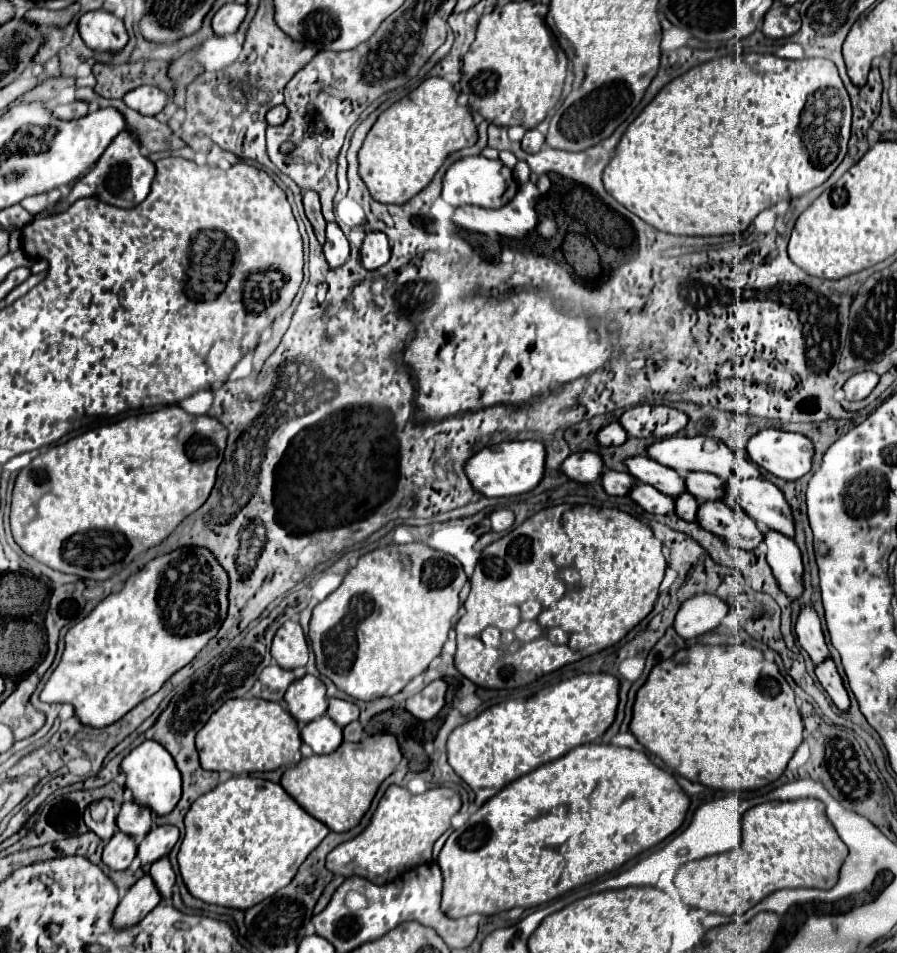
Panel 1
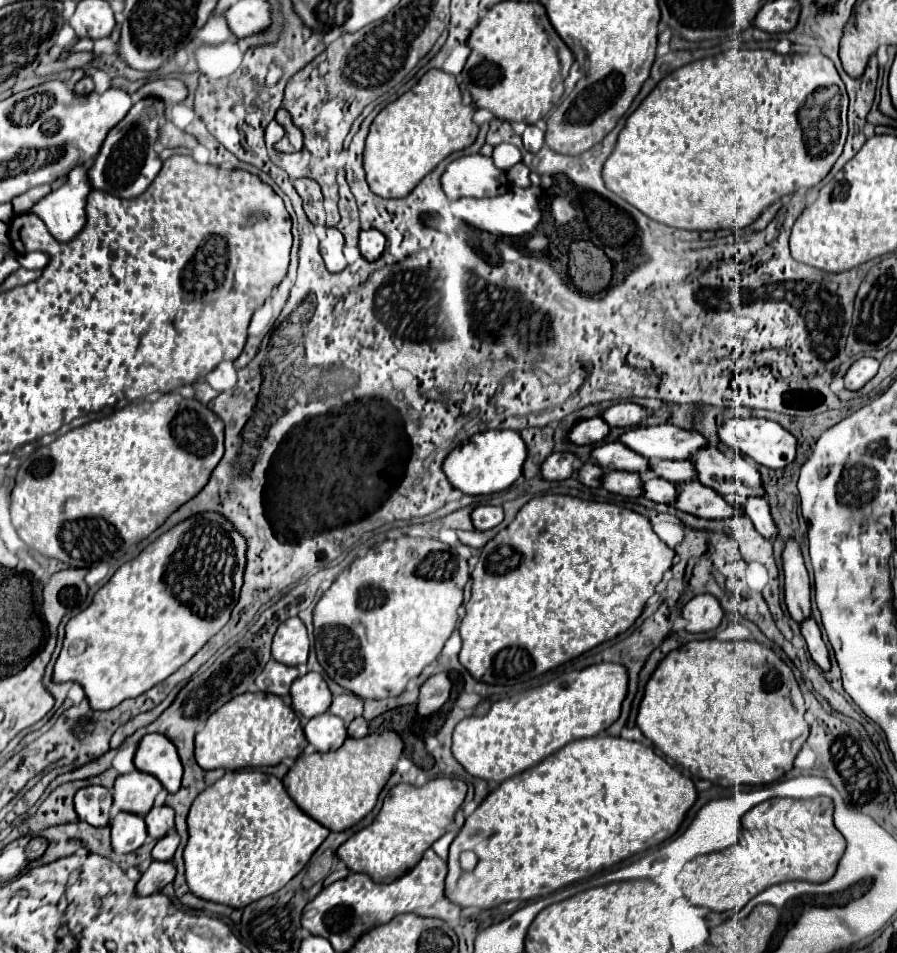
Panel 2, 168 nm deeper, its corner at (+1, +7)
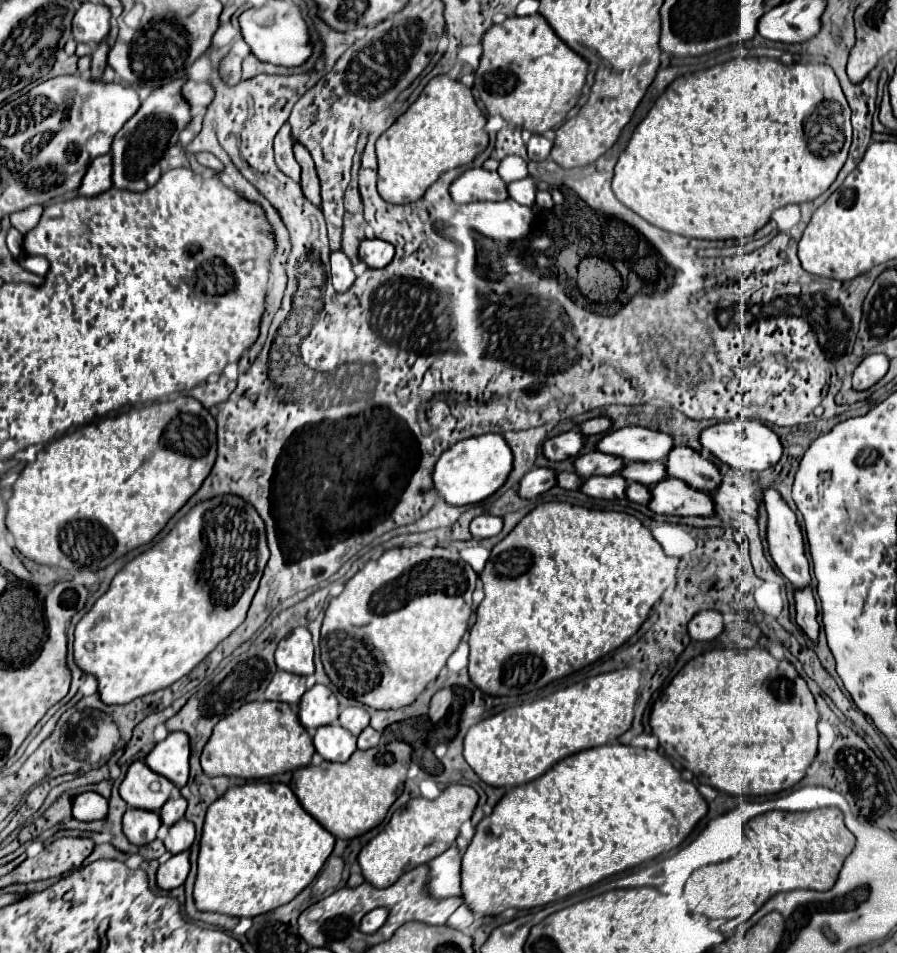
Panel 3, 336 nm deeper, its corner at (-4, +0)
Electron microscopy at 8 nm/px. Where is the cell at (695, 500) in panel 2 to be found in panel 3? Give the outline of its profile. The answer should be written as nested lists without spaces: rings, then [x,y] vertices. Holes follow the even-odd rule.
[[[667,478],[655,484],[651,488],[651,494],[653,498],[649,502],[649,508],[659,514],[667,514],[667,516],[713,516],[715,514],[715,502],[711,500],[711,496],[705,492],[693,490],[691,486],[685,486],[685,482],[681,482],[679,478]]]

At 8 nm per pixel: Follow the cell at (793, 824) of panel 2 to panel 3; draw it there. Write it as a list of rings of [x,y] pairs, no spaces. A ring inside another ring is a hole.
[[[819,808],[811,812],[765,812],[757,818],[749,820],[743,826],[743,848],[739,850],[737,858],[731,858],[729,862],[715,862],[707,864],[701,870],[695,870],[687,884],[685,894],[697,894],[689,896],[689,908],[693,912],[705,914],[707,918],[725,918],[731,920],[739,914],[753,916],[773,894],[787,892],[795,888],[809,888],[809,890],[829,890],[837,874],[845,862],[845,858],[851,854],[855,846],[855,836],[845,828],[843,814],[839,808]]]

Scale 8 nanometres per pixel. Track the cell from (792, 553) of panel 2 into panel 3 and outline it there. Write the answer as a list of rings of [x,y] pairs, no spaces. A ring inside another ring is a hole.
[[[765,490],[763,492],[763,502],[767,506],[767,514],[769,514],[769,530],[767,530],[767,542],[769,542],[769,552],[771,558],[777,566],[777,570],[791,580],[795,590],[803,590],[807,586],[811,586],[811,576],[809,576],[809,562],[805,556],[805,542],[803,542],[803,534],[801,528],[797,524],[795,514],[789,510],[789,506],[785,504],[785,500],[779,496],[779,492],[775,490]]]

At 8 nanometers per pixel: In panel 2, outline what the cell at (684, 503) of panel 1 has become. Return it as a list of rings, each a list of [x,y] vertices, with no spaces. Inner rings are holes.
[[[648,475],[642,479],[642,497],[656,501],[656,503],[672,503],[672,495],[676,495],[676,485],[668,483],[666,479],[656,479],[654,475]]]

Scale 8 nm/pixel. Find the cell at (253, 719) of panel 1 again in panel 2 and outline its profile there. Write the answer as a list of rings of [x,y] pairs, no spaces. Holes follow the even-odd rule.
[[[242,693],[240,697],[230,699],[224,707],[210,715],[206,725],[196,733],[196,761],[202,769],[246,769],[246,767],[268,767],[278,765],[282,759],[296,759],[304,747],[308,745],[298,715],[284,705],[284,701],[276,695],[264,693]]]

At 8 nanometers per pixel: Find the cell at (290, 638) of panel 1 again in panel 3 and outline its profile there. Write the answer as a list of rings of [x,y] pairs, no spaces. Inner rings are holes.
[[[295,628],[279,642],[279,648],[275,652],[275,664],[285,672],[309,676],[315,672],[314,655],[311,632],[307,628]]]

